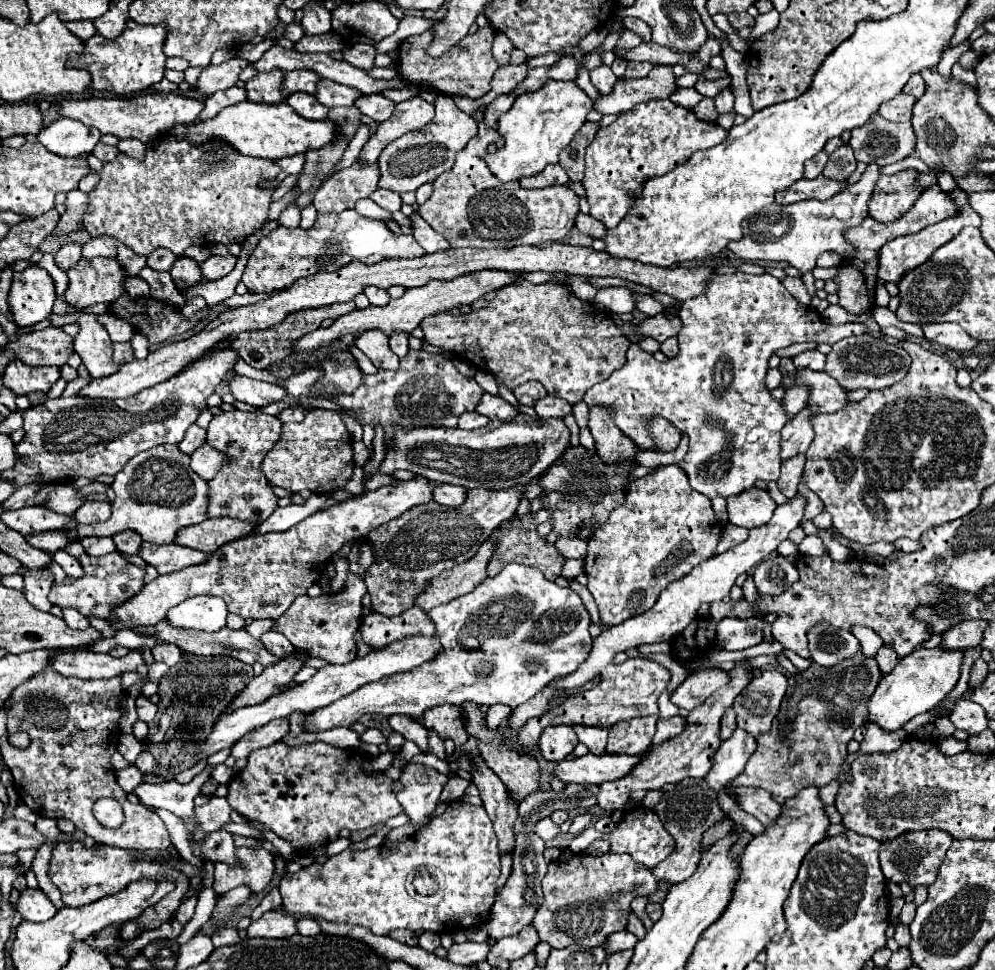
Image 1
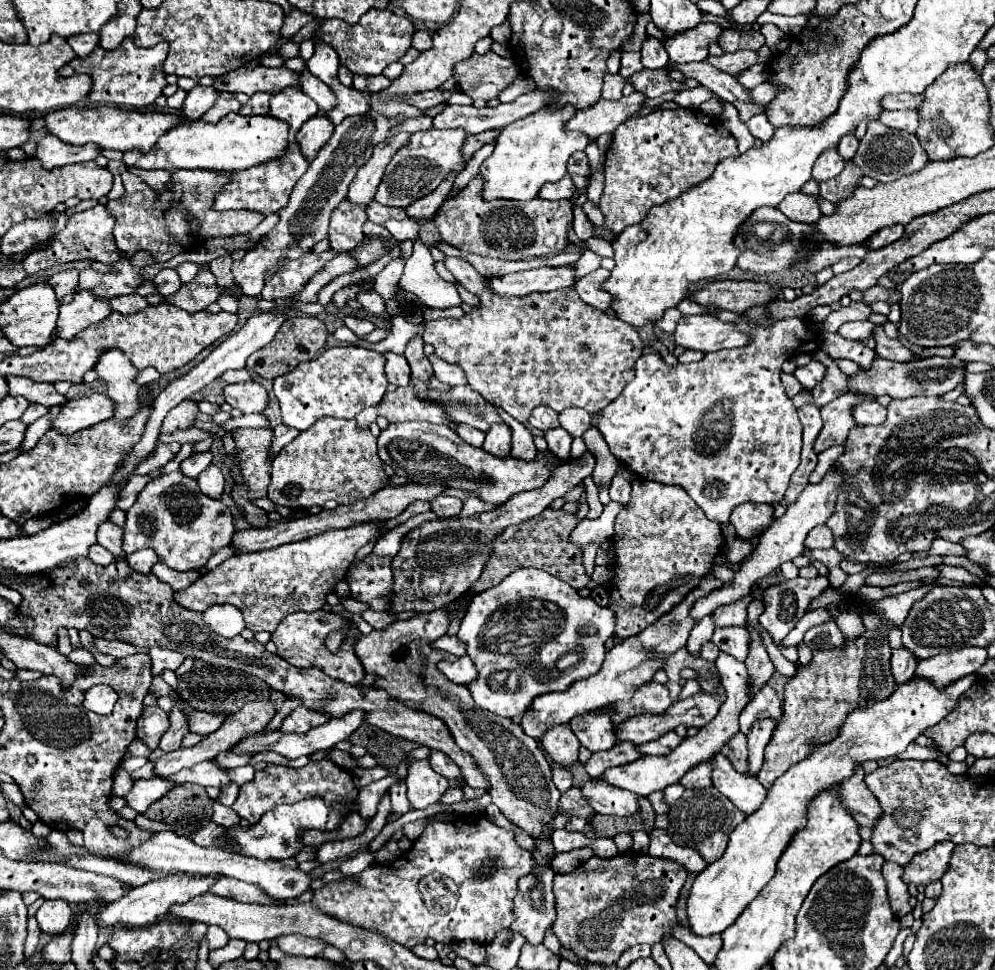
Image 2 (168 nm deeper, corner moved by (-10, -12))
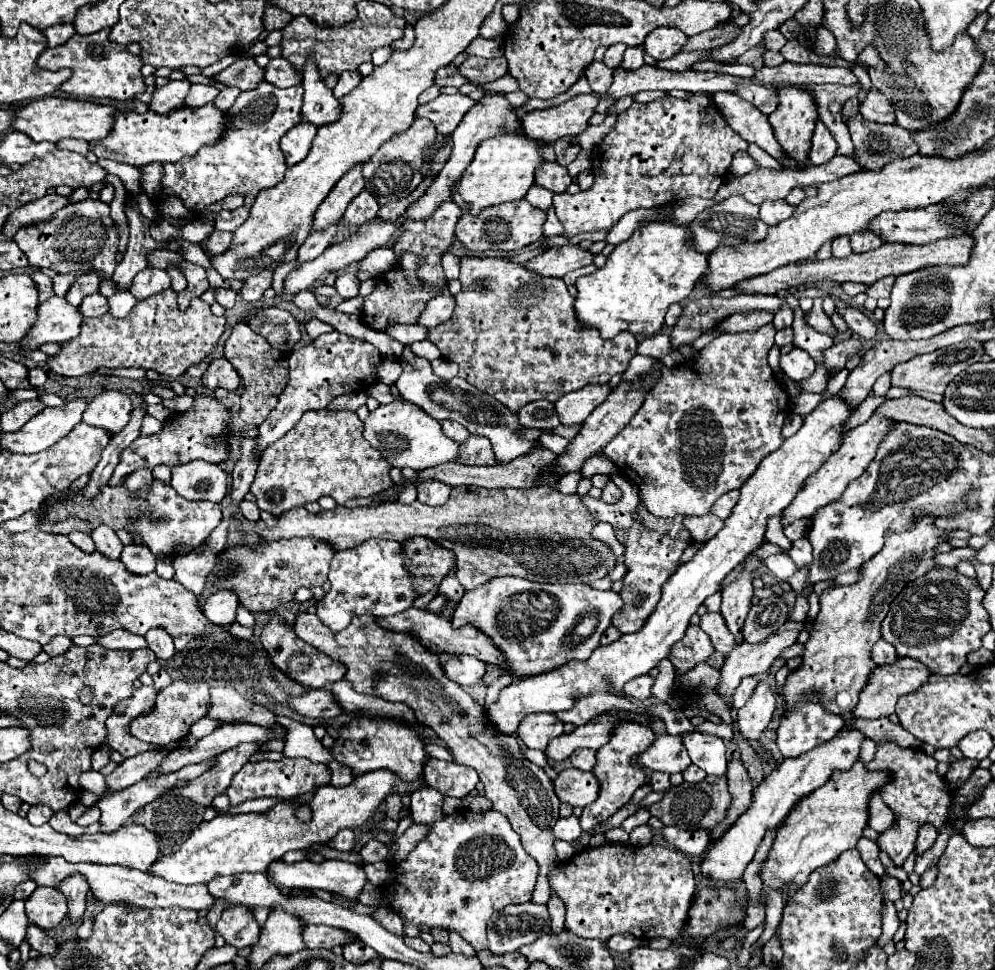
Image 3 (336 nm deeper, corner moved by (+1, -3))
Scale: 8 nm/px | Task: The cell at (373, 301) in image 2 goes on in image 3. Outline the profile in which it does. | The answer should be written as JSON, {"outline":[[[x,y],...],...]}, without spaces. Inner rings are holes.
{"outline":[[[344,272],[336,278],[336,292],[342,296],[342,298],[354,298],[358,296],[358,288],[360,288],[360,280],[356,278],[356,274],[350,274],[350,272]]]}

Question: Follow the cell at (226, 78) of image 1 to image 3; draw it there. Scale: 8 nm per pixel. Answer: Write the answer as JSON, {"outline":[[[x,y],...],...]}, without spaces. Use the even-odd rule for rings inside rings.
{"outline":[[[174,80],[162,88],[156,88],[152,94],[150,110],[164,114],[164,112],[172,112],[184,106],[184,96],[188,94],[188,88],[190,88],[190,82],[186,80]]]}

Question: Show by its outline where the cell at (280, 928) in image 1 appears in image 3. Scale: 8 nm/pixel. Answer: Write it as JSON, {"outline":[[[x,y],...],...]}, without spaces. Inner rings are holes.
{"outline":[[[312,924],[312,926],[304,928],[304,942],[306,942],[306,948],[328,948],[328,950],[332,950],[334,946],[346,946],[348,942],[354,942],[354,936],[342,928],[314,926]]]}

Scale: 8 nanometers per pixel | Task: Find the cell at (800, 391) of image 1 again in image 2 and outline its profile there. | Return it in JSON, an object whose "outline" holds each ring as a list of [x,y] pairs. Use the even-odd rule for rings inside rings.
{"outline":[[[815,351],[813,353],[813,359],[821,361],[823,365],[827,365],[827,377],[823,377],[823,381],[811,389],[811,395],[813,395],[813,403],[817,407],[823,407],[827,403],[831,403],[833,399],[841,397],[843,393],[847,393],[847,375],[837,367],[835,359],[831,359],[825,351]]]}

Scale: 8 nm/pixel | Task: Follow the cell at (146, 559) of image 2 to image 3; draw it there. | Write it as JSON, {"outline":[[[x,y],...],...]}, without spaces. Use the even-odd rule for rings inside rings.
{"outline":[[[138,544],[126,546],[120,560],[126,566],[126,570],[132,572],[132,574],[136,574],[136,576],[150,574],[156,568],[156,556],[150,552],[150,548],[138,546]]]}

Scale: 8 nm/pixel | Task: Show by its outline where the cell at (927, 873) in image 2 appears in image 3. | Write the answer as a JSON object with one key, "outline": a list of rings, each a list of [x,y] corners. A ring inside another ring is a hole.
{"outline":[[[922,824],[920,830],[918,830],[918,840],[916,840],[916,852],[922,854],[926,852],[928,848],[932,848],[934,840],[938,836],[938,830],[932,826],[932,824]]]}

